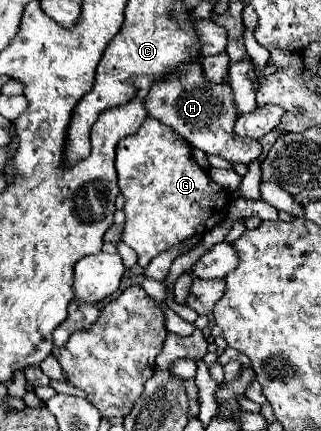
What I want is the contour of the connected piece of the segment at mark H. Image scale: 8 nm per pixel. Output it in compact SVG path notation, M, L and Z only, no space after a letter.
M199 63L183 65L177 77L167 77L161 83L155 83L145 97L145 109L149 117L175 129L191 147L205 151L207 155L219 155L229 163L249 165L261 155L259 141L247 141L233 133L237 121L231 87L223 83L207 83L201 73Z

